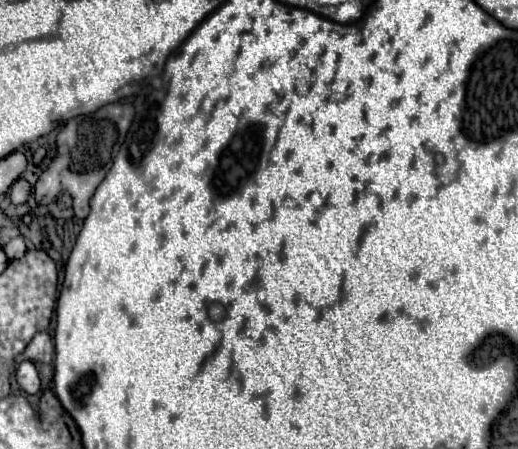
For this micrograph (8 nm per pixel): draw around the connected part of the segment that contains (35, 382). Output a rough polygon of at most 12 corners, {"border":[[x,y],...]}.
{"border":[[32,361],[16,369],[20,389],[30,395],[42,389],[40,375]]}

